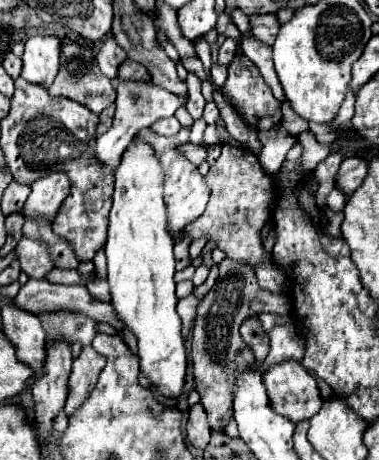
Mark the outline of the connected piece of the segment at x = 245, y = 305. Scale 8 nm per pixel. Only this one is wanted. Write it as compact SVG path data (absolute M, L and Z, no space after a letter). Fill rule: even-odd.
M224 259L220 263L220 279L198 305L198 317L194 321L194 339L190 347L196 391L200 393L200 403L208 413L208 425L212 431L224 433L224 427L232 419L234 381L238 373L242 373L242 369L250 369L250 365L256 365L254 355L244 345L238 333L242 321L250 315L260 315L262 311L286 315L290 313L290 307L292 301L288 295L274 295L258 287L256 273L250 265L240 265L232 259Z

